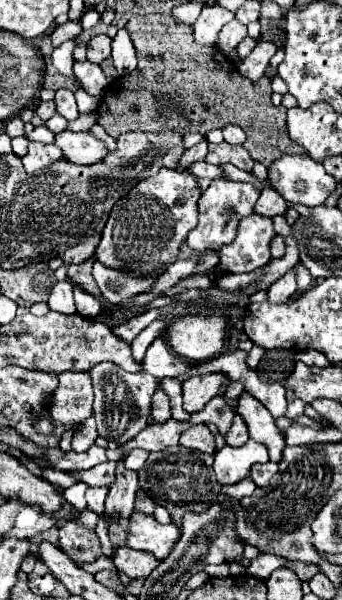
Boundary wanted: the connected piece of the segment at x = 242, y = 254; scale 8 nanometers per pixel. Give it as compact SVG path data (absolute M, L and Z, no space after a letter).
M258 214L242 218L236 240L220 250L220 264L216 266L216 272L244 274L266 266L270 262L270 242L274 236L276 230L270 218Z

